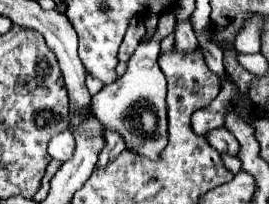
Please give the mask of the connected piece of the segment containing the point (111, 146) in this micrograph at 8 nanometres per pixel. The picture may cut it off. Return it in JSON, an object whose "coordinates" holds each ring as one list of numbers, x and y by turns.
{"coordinates":[[104,132,106,144,98,156,96,168,106,168,108,162,112,162,122,150,124,150,124,140,120,140,120,136,116,136,116,132]]}

